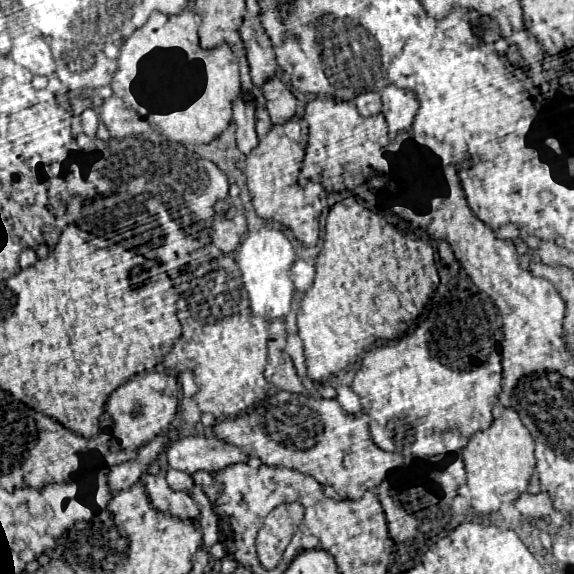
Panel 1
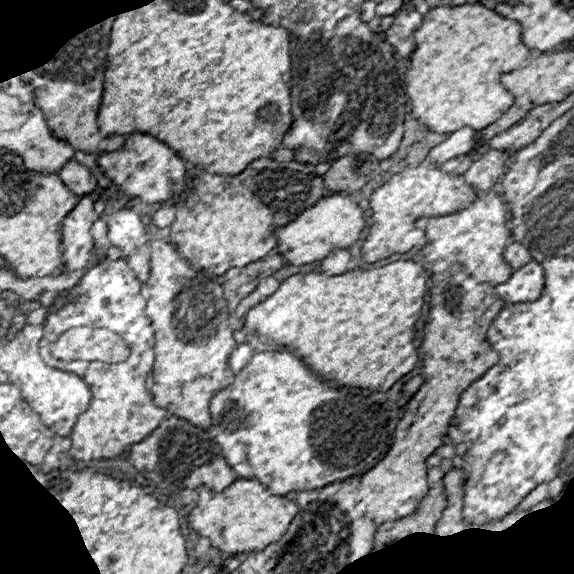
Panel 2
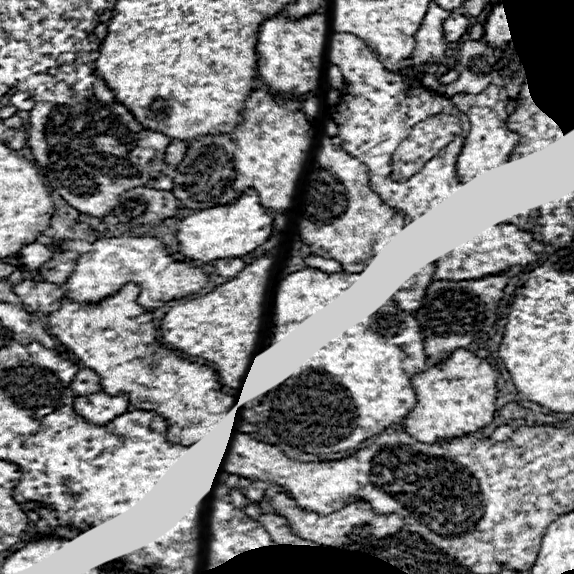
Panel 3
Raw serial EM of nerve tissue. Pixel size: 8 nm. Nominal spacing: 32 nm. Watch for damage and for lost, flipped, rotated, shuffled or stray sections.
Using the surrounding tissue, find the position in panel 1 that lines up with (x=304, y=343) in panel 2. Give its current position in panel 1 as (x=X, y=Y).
(x=363, y=337)

